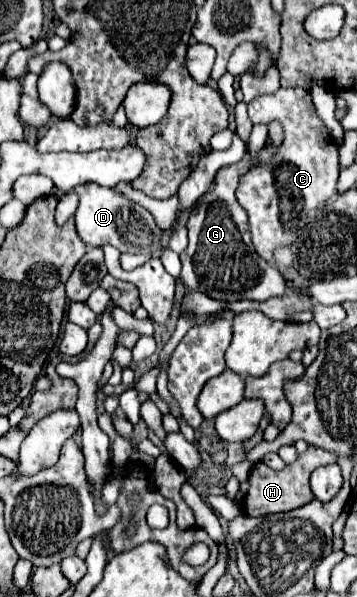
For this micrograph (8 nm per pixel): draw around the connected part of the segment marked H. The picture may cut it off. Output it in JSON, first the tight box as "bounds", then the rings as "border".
{"bounds":[242,445,334,517],"border":[[[308,445],[308,449],[304,453],[298,455],[298,459],[290,465],[286,465],[282,471],[272,471],[266,463],[256,463],[250,471],[250,477],[248,477],[248,483],[250,483],[250,489],[242,501],[242,511],[244,515],[248,517],[264,517],[264,515],[272,515],[272,513],[286,513],[286,511],[292,511],[292,509],[298,509],[306,503],[312,501],[312,491],[310,491],[310,485],[308,485],[308,477],[310,473],[320,467],[320,465],[328,465],[328,463],[334,463],[334,455],[330,451],[324,451],[324,449],[318,449],[318,447],[312,447]]]}

